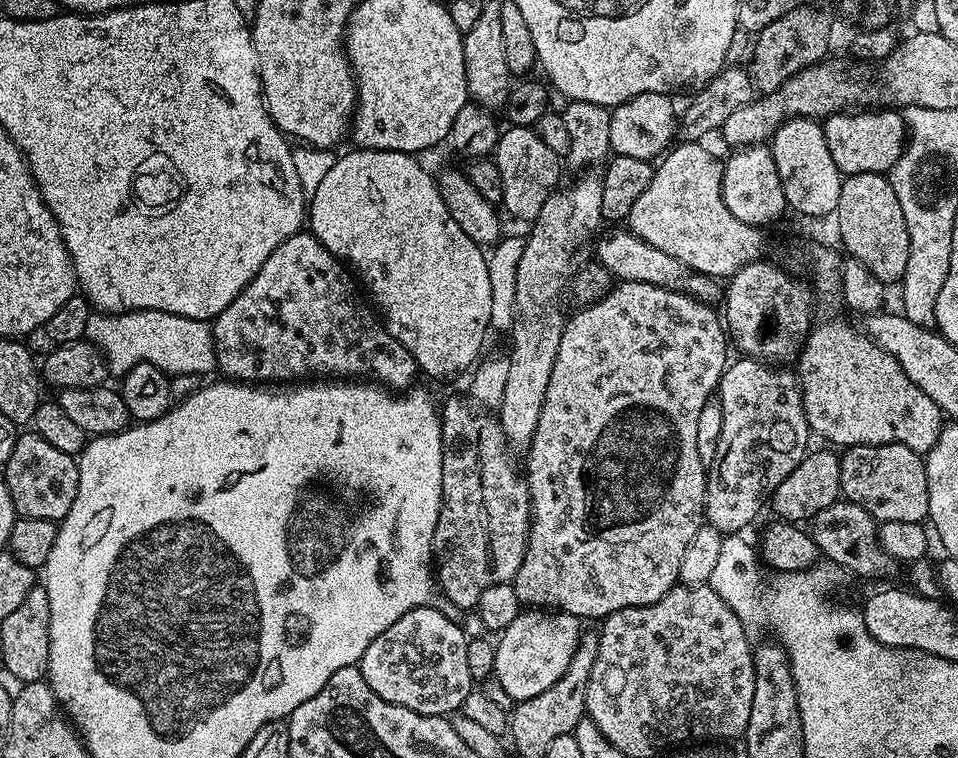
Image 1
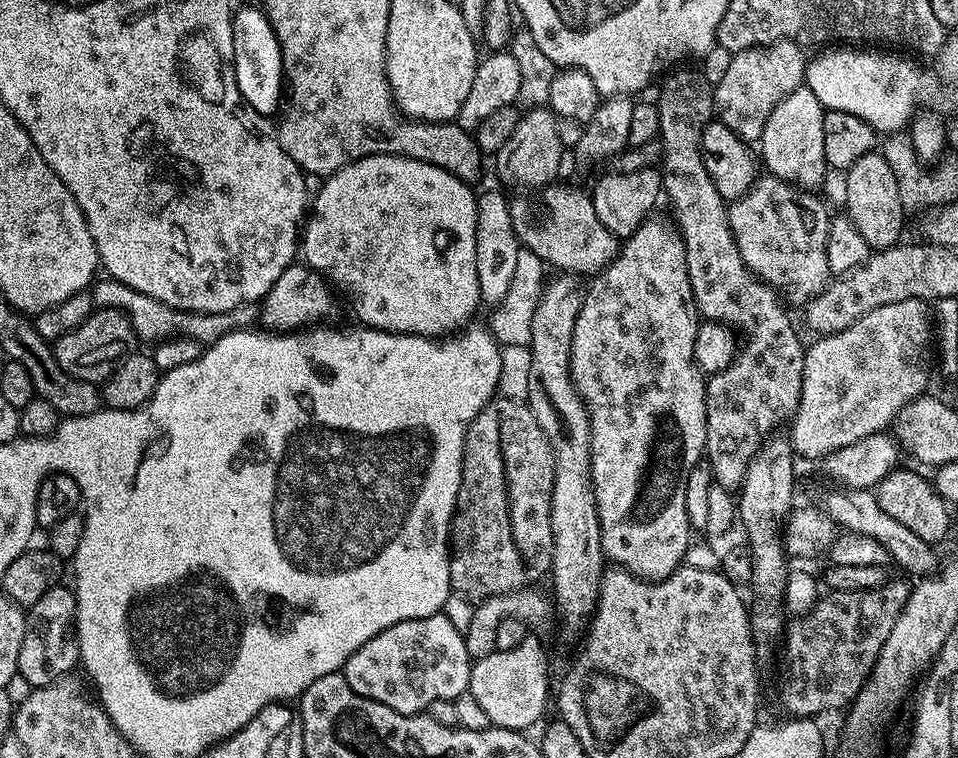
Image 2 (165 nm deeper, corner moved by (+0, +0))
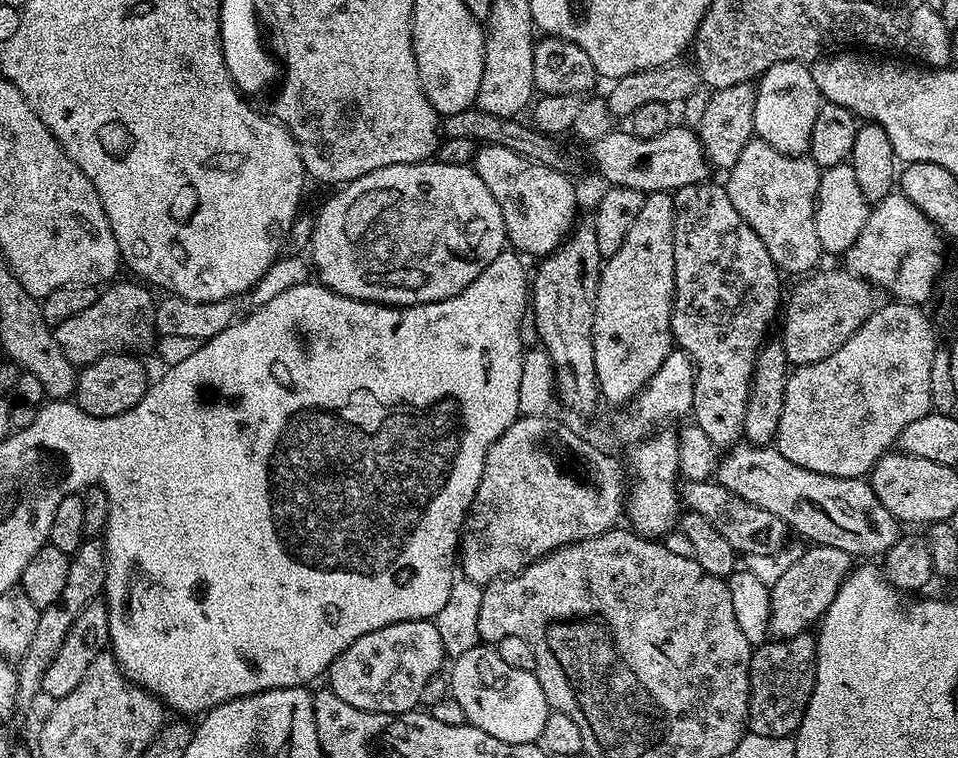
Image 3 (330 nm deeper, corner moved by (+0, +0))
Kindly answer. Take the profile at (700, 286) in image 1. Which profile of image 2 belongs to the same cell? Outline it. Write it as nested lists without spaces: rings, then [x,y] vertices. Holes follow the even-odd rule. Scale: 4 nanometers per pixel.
[[[553,182],[547,188],[539,189],[536,194],[516,194],[508,201],[510,222],[514,226],[514,234],[521,245],[538,254],[545,265],[552,264],[564,274],[595,274],[601,272],[620,252],[621,241],[606,226],[602,226],[598,214],[594,214],[594,202],[587,191],[579,192],[576,188],[567,188],[561,182]]]

